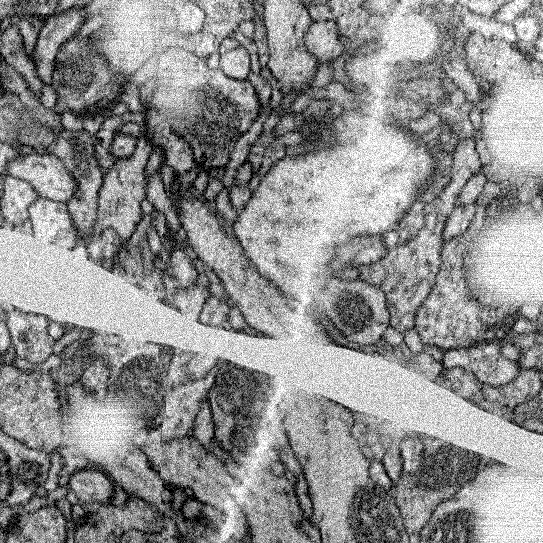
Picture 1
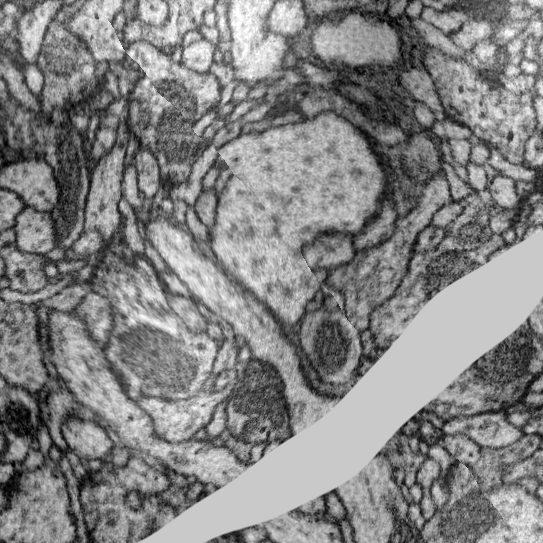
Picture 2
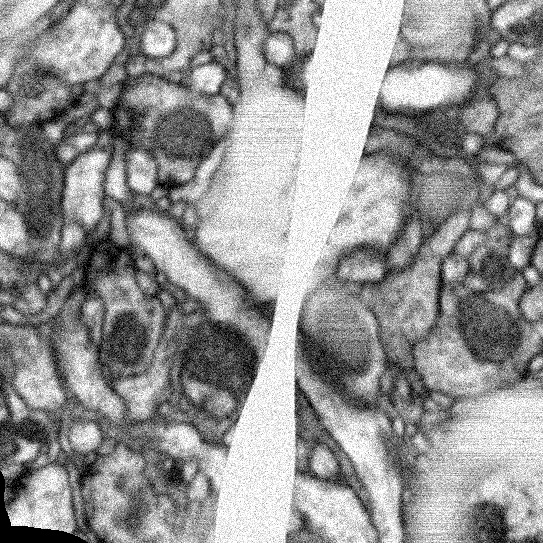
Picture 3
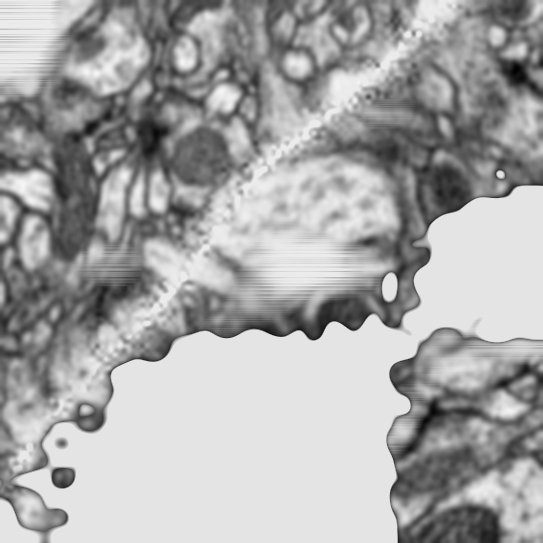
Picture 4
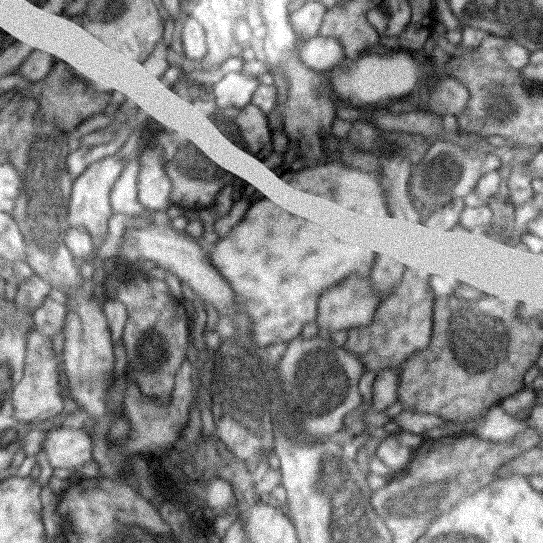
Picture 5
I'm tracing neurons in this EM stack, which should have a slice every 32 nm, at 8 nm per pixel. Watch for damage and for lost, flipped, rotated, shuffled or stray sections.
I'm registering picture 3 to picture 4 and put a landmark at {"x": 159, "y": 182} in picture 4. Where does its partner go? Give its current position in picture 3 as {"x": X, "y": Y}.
{"x": 140, "y": 160}

